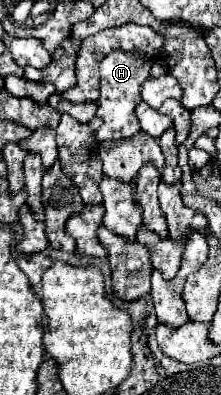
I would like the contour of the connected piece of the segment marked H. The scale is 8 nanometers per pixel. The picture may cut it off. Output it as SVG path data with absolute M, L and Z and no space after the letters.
M115 51L101 61L101 97L97 101L99 105L97 115L103 119L103 125L95 133L97 143L119 141L139 131L139 121L135 121L135 107L141 101L139 93L143 81L149 77L149 67L151 67L151 59L141 53Z

